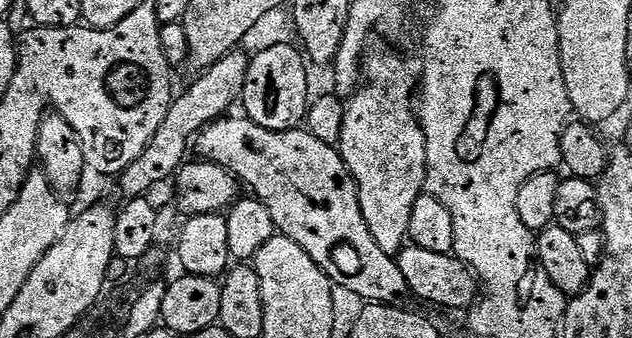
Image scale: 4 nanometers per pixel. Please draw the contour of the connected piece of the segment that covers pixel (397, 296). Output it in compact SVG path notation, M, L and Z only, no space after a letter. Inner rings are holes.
M225 115L204 128L194 142L195 148L200 148L199 156L223 169L229 169L245 186L248 184L252 188L249 189L251 196L259 199L270 211L270 219L274 219L277 230L283 236L294 239L294 243L298 243L298 247L302 247L302 251L306 251L306 255L310 255L310 259L322 267L333 285L353 290L364 301L374 305L400 305L407 302L404 300L409 300L410 294L406 279L395 256L382 251L382 247L374 243L374 235L370 235L370 227L366 227L366 219L362 219L356 180L341 159L339 148L315 138L304 127L270 131L266 127L258 127L258 123L248 120L247 116L232 116Z

